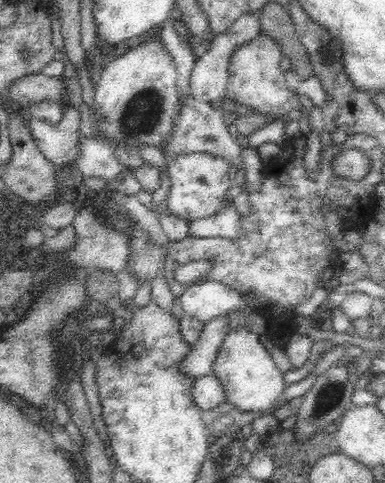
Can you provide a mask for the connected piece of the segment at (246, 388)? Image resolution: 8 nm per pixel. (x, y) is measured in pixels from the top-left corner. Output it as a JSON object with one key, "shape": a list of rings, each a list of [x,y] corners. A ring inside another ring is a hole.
{"shape":[[[233,328],[222,339],[215,358],[212,373],[221,383],[226,402],[241,412],[273,413],[279,404],[279,396],[285,390],[283,373],[277,368],[271,354],[259,341],[258,334],[248,328]]]}

